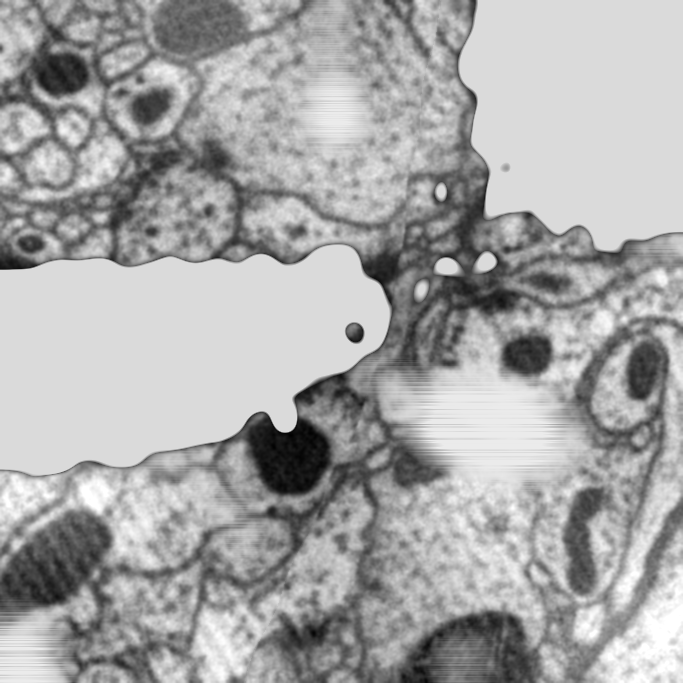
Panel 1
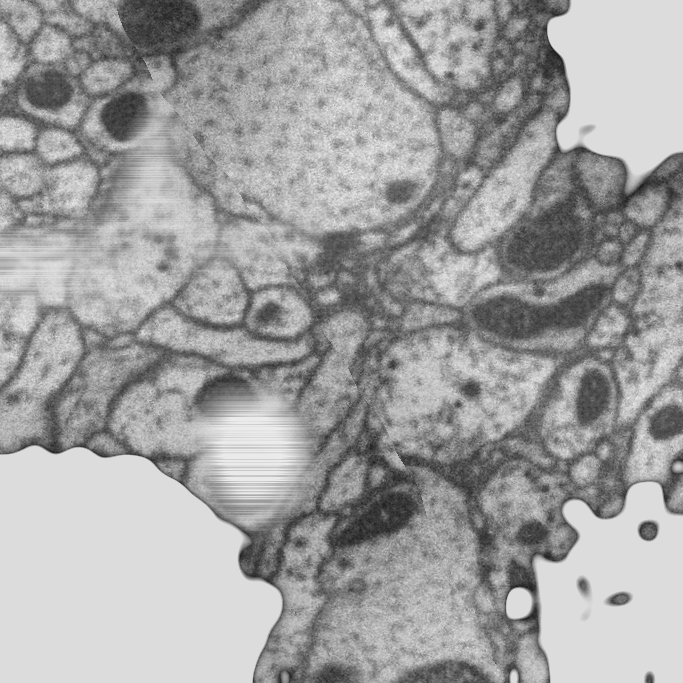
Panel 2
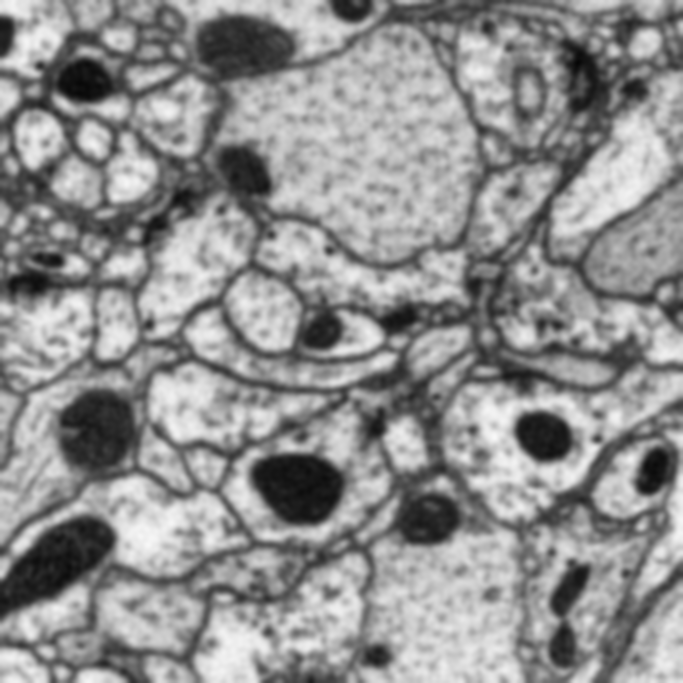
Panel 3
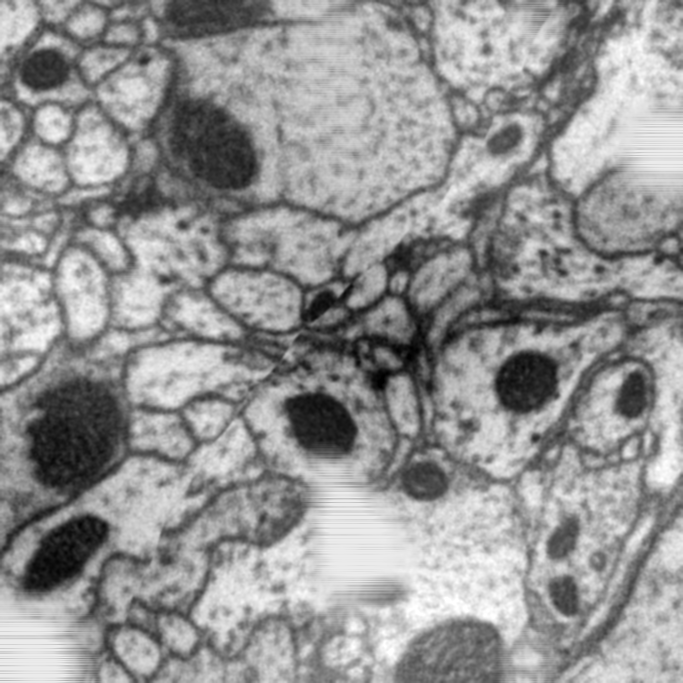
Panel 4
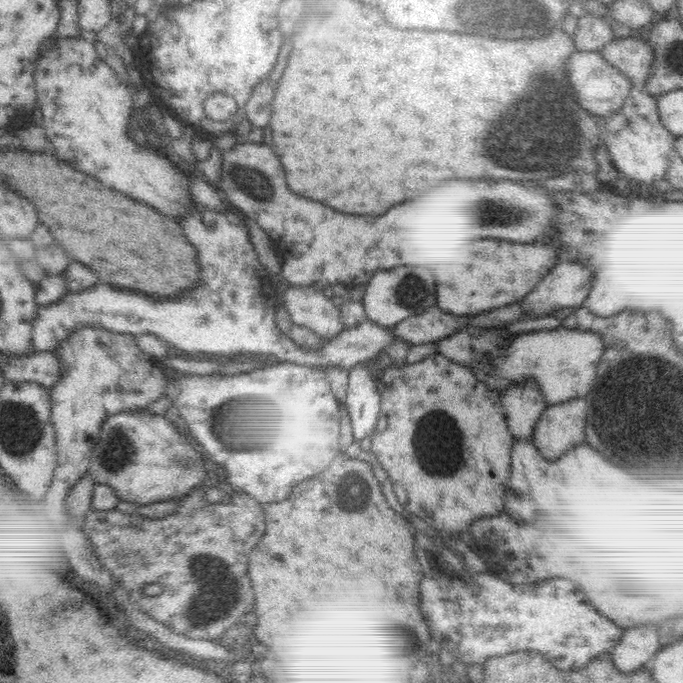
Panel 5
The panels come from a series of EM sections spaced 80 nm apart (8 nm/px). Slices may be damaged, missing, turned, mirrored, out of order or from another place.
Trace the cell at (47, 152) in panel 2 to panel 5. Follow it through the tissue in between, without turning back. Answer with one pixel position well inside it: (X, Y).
(677, 111)

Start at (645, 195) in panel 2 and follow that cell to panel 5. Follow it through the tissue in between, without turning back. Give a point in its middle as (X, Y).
(16, 219)

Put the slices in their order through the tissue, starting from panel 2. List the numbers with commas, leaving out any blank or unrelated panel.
2, 1, 3, 4, 5

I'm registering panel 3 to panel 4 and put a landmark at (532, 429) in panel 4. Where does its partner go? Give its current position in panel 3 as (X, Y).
(547, 483)

